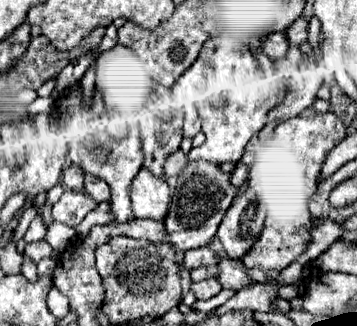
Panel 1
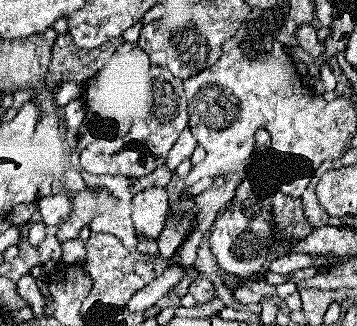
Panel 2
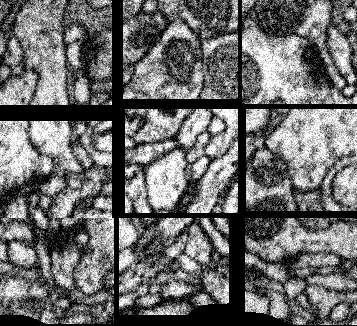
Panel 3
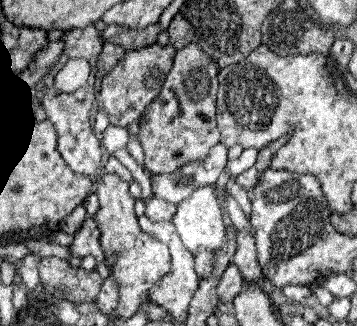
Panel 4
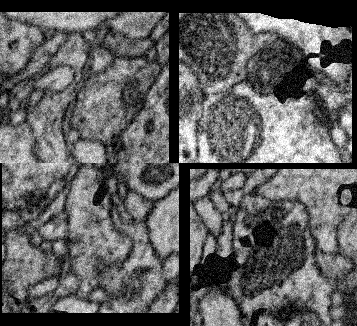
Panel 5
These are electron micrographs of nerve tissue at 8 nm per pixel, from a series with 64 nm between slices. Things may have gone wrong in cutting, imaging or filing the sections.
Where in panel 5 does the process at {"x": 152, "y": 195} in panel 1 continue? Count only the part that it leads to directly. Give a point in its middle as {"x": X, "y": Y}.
{"x": 170, "y": 226}

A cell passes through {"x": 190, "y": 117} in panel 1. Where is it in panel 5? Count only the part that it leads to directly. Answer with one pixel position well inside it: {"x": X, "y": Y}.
{"x": 154, "y": 180}

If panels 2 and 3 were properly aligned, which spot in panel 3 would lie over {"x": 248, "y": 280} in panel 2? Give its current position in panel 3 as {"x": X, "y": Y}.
{"x": 259, "y": 254}

